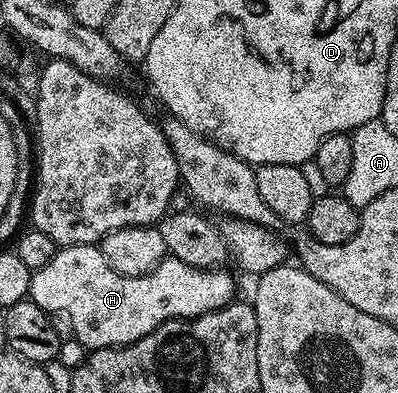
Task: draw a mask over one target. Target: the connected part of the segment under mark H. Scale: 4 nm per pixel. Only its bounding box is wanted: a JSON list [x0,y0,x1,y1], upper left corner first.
[28,244,237,350]

